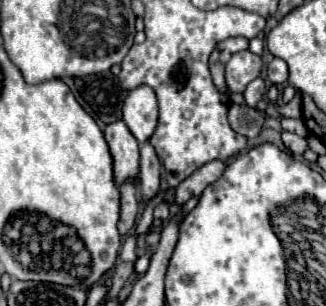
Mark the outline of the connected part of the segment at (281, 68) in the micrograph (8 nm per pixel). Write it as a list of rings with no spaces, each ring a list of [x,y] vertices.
[[[273,59],[269,65],[267,65],[267,77],[271,83],[279,85],[279,83],[285,83],[287,77],[289,77],[289,71],[287,71],[287,63],[283,59]]]

